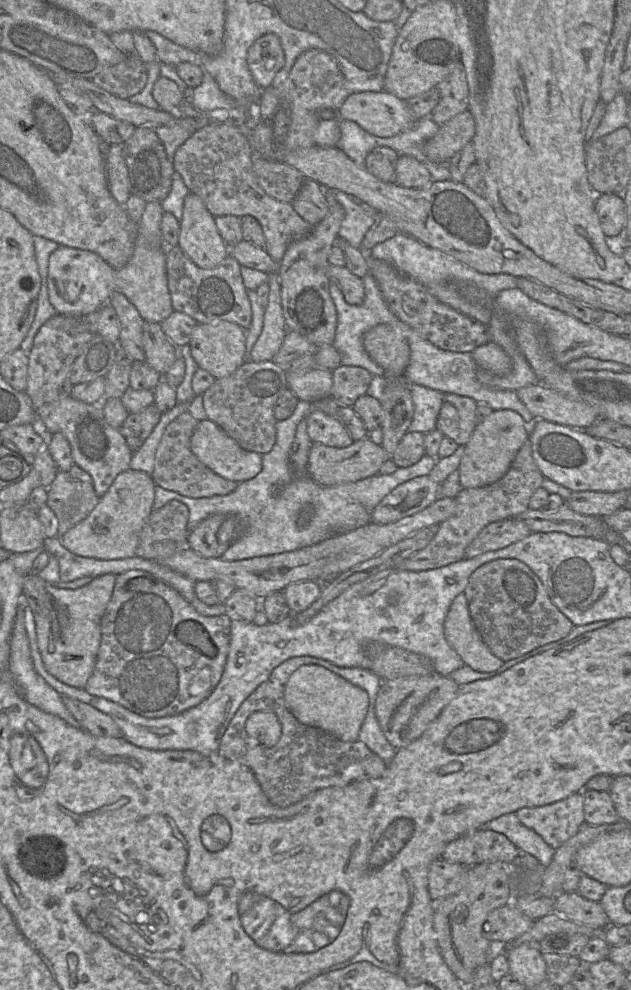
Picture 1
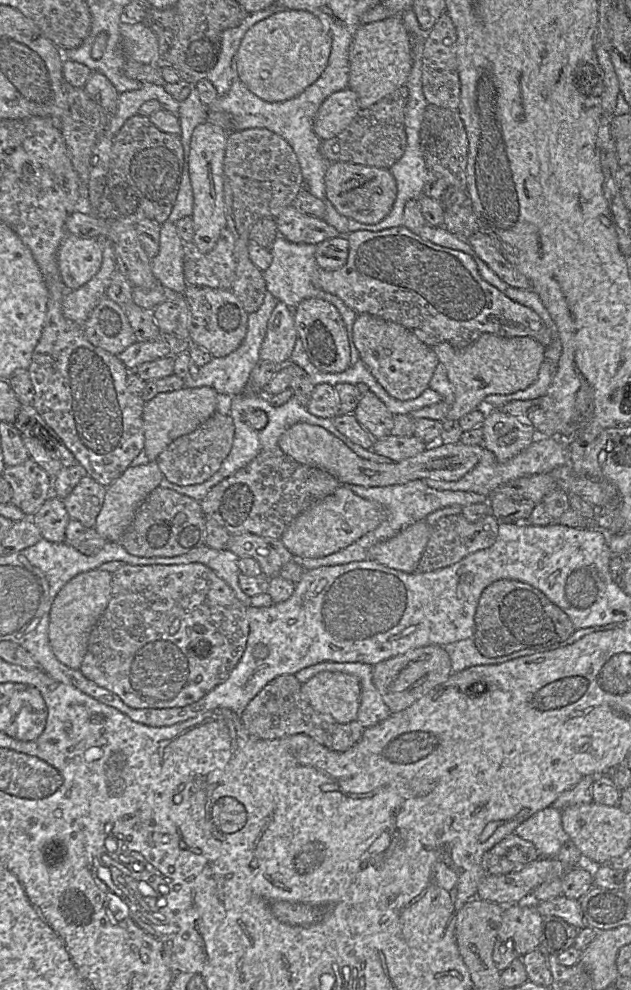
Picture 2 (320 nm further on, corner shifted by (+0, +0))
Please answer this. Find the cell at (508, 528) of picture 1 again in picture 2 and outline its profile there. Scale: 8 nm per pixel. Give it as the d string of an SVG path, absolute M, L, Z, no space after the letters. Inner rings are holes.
M461 514L441 518L431 527L430 538L418 564L418 571L430 572L453 565L463 558L483 549L490 548L497 540L499 522L487 515L477 522L469 522Z

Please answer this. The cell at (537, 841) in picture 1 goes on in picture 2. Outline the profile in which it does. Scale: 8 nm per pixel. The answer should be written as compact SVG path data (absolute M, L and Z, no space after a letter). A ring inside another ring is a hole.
M547 807L518 825L514 831L519 837L534 844L541 857L556 858L562 845L570 839L562 827L562 811Z

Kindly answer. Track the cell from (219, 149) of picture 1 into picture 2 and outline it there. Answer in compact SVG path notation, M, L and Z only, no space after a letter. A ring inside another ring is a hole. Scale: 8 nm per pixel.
M293 205L284 208L275 217L275 221L279 236L295 244L319 245L340 236L324 219L302 213Z

